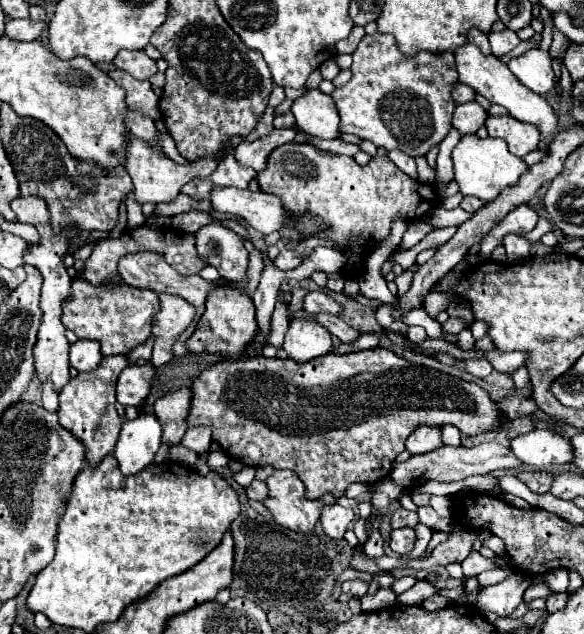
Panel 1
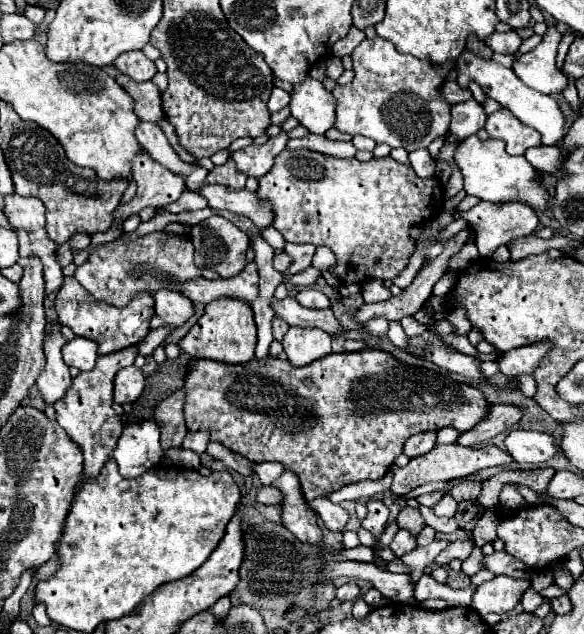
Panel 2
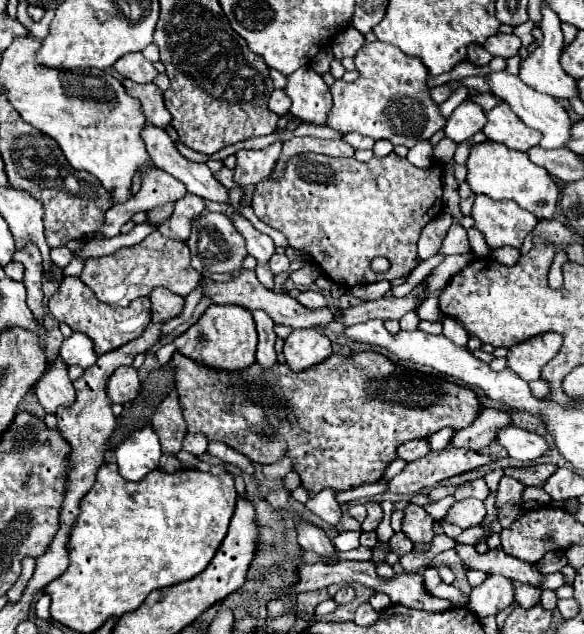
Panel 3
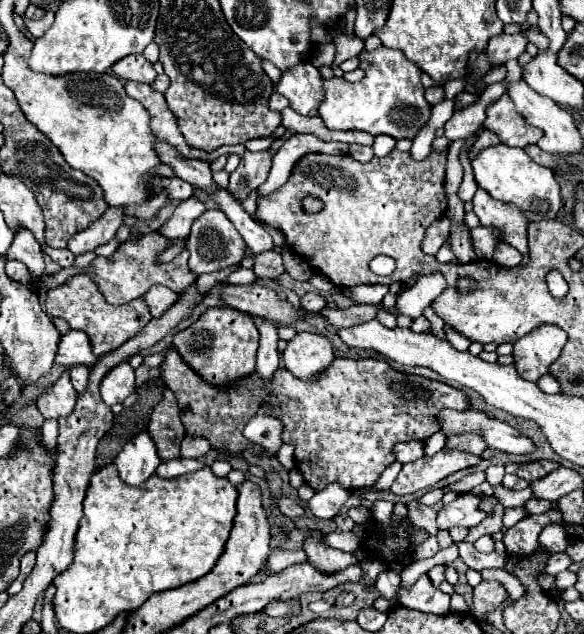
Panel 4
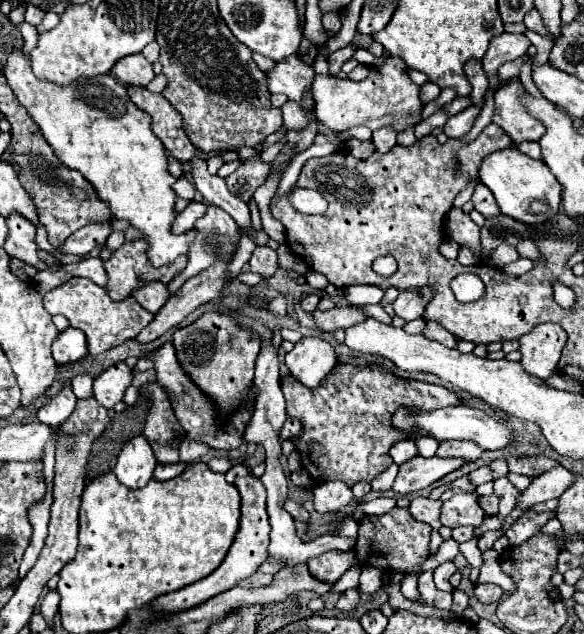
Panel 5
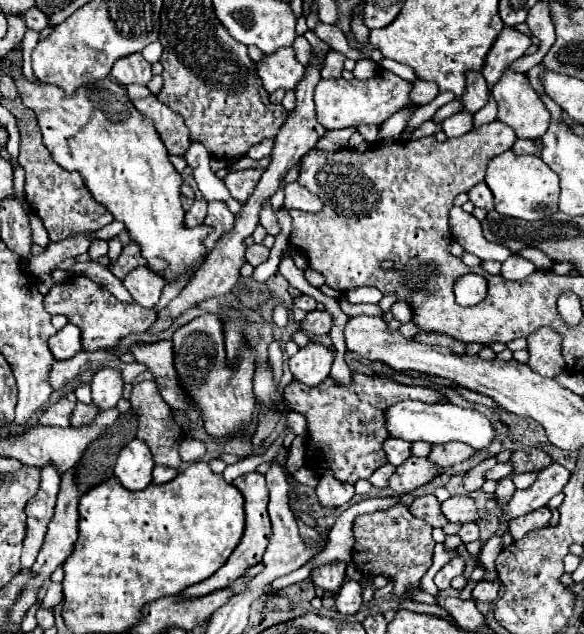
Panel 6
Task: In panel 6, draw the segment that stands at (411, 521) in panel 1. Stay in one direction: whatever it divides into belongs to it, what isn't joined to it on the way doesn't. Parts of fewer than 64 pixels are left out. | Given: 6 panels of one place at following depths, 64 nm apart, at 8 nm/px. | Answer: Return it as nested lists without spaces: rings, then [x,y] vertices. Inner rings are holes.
[[[418,496],[410,504],[410,512],[434,528],[442,528],[446,524],[446,518],[440,510],[440,502],[436,500],[436,496]]]

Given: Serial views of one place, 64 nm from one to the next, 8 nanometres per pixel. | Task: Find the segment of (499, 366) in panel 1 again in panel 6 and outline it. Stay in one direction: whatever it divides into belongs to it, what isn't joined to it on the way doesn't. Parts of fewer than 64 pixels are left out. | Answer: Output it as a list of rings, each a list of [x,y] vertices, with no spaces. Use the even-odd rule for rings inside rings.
[[[538,328],[528,338],[528,366],[546,378],[556,378],[564,372],[562,360],[562,336],[554,328]]]

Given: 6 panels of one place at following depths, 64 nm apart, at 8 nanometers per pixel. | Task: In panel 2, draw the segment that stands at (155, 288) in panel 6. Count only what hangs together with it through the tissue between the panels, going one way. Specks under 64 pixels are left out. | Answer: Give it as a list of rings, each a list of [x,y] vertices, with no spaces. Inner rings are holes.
[[[164,288],[154,294],[154,300],[156,300],[156,314],[150,322],[152,330],[160,326],[170,326],[172,330],[176,330],[184,326],[188,318],[194,314],[194,304],[180,292]]]

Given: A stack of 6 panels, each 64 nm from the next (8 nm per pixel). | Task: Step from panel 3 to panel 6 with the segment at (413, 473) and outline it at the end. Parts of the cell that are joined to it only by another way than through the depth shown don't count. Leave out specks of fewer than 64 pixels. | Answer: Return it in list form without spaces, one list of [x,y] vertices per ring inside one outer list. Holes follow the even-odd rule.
[[[410,456],[402,466],[396,468],[396,472],[390,478],[390,488],[396,494],[410,494],[412,490],[428,484],[432,478],[440,476],[444,470],[434,464],[428,458]]]

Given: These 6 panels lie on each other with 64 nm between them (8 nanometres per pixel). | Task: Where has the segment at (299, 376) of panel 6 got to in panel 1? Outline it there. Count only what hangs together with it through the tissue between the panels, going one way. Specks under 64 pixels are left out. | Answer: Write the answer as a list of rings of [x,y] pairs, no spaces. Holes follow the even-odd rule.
[[[292,318],[286,332],[284,350],[296,362],[308,362],[332,352],[332,336],[312,318]]]

